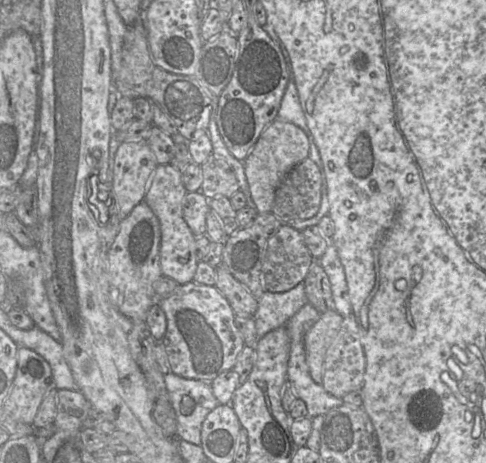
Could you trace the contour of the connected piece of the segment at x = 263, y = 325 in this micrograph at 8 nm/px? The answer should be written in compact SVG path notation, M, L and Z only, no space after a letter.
M303 283L283 293L265 291L258 300L254 315L257 340L268 332L284 326L306 303L308 300Z

